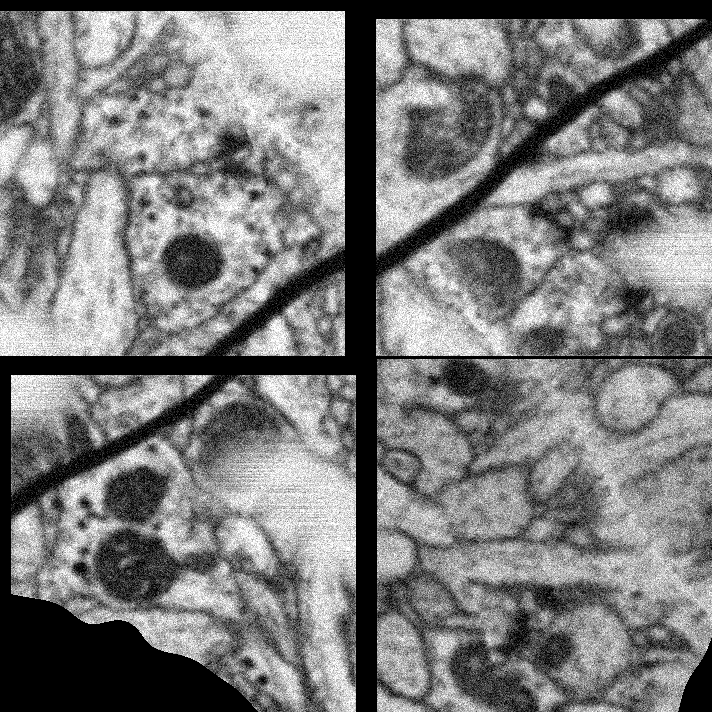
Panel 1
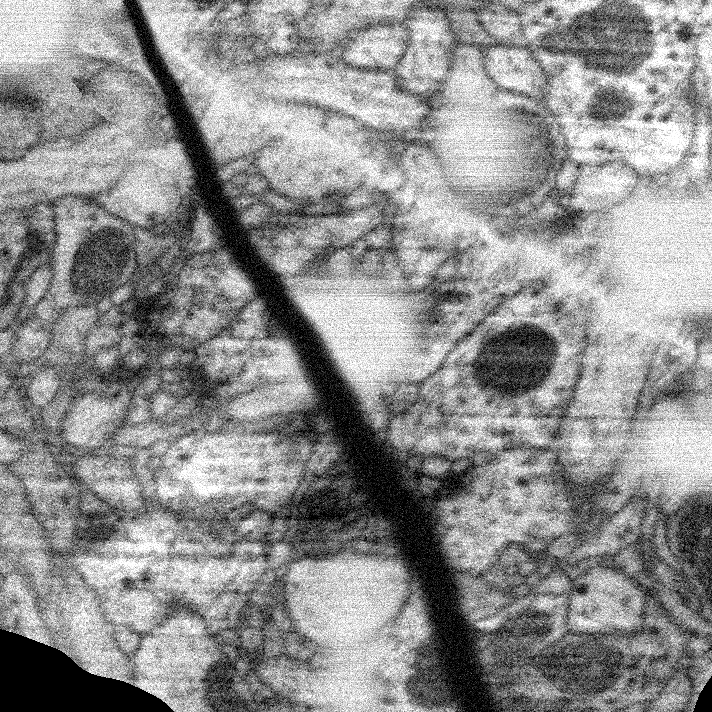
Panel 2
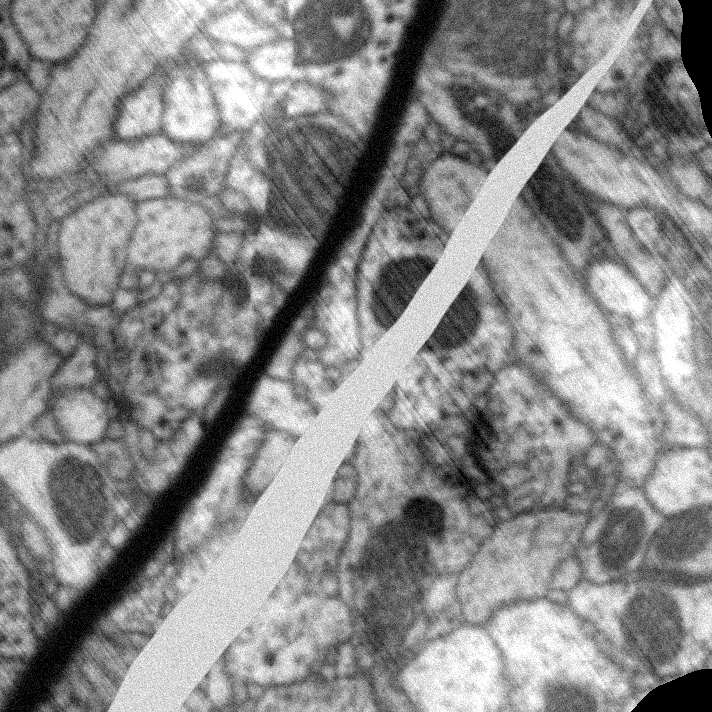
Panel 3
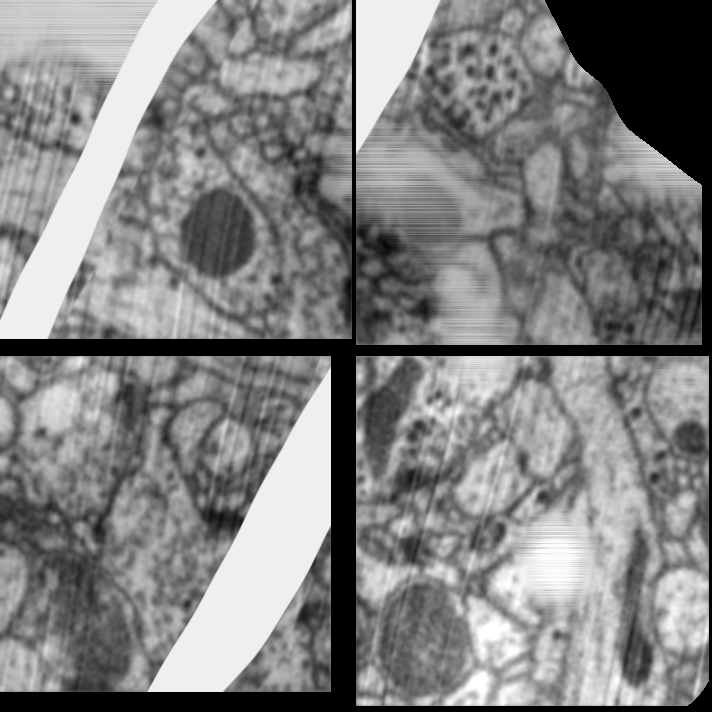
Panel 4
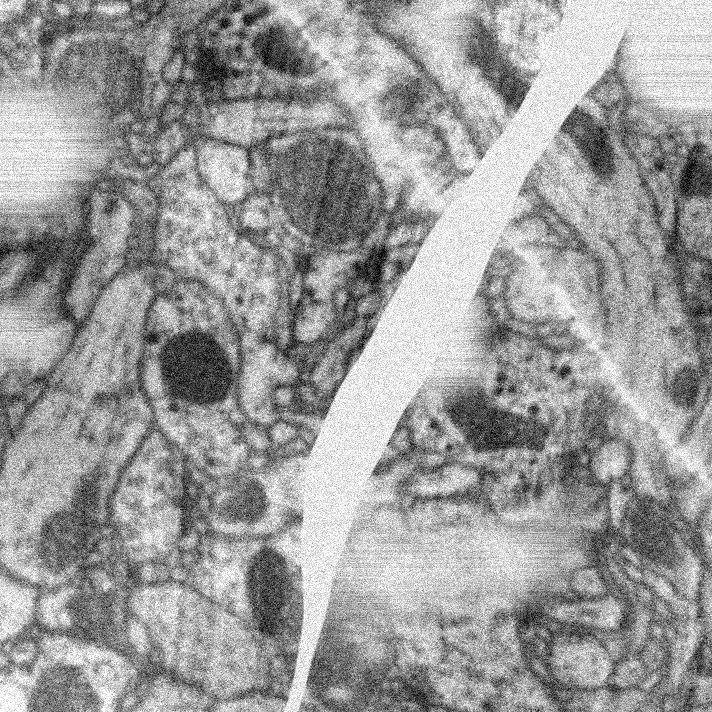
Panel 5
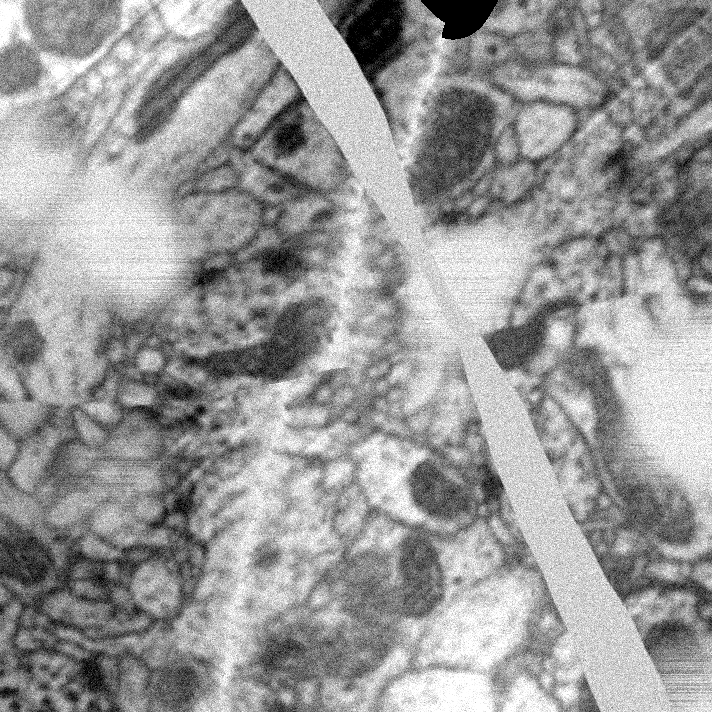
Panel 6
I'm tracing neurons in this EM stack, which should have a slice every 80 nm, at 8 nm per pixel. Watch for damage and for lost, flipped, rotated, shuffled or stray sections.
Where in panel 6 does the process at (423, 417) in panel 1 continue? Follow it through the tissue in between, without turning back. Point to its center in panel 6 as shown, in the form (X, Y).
(210, 224)

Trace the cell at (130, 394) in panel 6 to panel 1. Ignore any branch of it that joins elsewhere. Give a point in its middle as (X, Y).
(630, 396)

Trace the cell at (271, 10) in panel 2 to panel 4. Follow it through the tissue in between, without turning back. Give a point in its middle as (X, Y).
(678, 516)

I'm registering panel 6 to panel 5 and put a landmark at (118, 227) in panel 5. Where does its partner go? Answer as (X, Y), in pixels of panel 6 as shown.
(660, 187)

